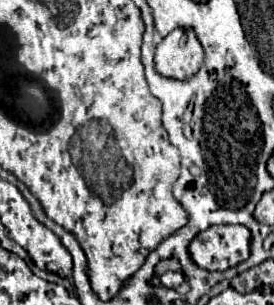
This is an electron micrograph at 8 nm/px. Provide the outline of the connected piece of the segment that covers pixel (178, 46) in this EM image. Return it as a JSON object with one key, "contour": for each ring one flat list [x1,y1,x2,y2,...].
{"contour":[[186,28,172,30,156,46,156,70,168,78,188,78,196,74,204,60,204,48,196,34]]}

